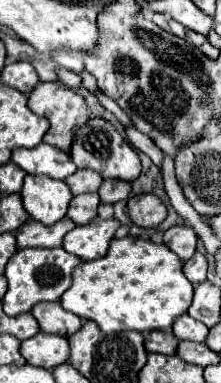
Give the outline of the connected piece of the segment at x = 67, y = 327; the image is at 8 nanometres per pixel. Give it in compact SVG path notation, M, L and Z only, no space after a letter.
M36 303L30 311L40 329L46 333L56 333L62 337L70 337L72 333L76 333L82 327L82 319L76 317L74 313L62 309L62 305L56 303Z

